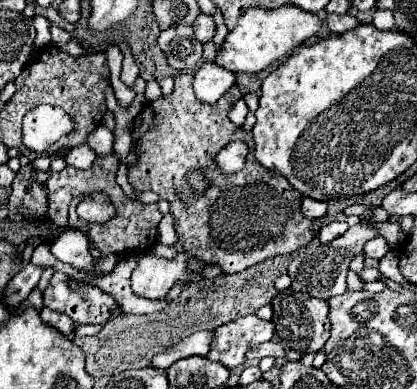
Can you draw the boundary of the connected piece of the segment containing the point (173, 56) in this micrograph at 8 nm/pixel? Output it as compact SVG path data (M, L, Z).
M177 25L161 31L157 43L169 65L177 71L191 71L201 63L203 45L195 39L191 25Z

